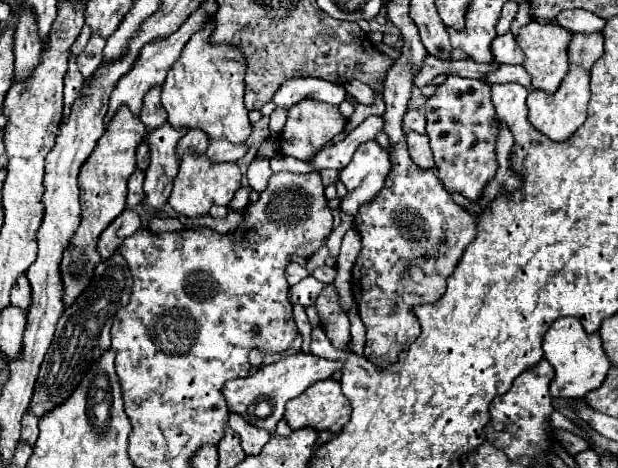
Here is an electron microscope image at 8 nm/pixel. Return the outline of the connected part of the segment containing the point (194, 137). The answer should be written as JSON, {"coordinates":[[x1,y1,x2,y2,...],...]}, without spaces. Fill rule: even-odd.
{"coordinates":[[194,128,194,130,188,130,188,134,180,140,178,150,180,150,180,154,184,154,186,148,194,148,196,152,206,152,208,142,210,142,208,134,204,134,202,130,196,130,196,128]]}

